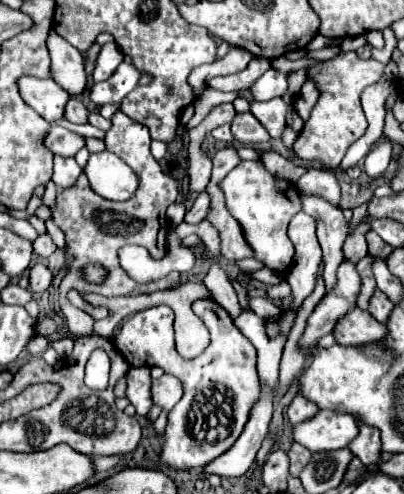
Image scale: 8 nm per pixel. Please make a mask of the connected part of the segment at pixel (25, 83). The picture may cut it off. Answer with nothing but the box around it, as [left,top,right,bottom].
[19,77,69,123]

